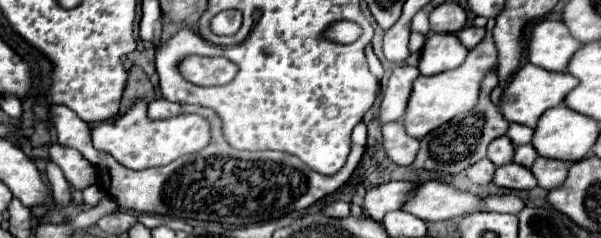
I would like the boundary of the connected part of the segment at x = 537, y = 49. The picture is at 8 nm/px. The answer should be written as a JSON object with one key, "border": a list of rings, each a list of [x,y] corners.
{"border":[[[544,20],[532,28],[528,42],[528,60],[544,70],[568,72],[568,62],[582,48],[562,20]]]}

